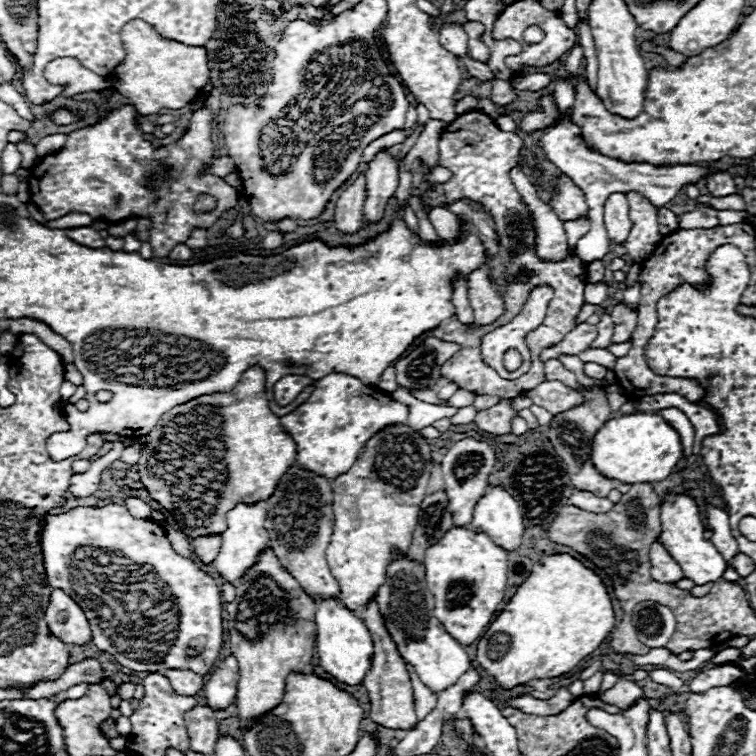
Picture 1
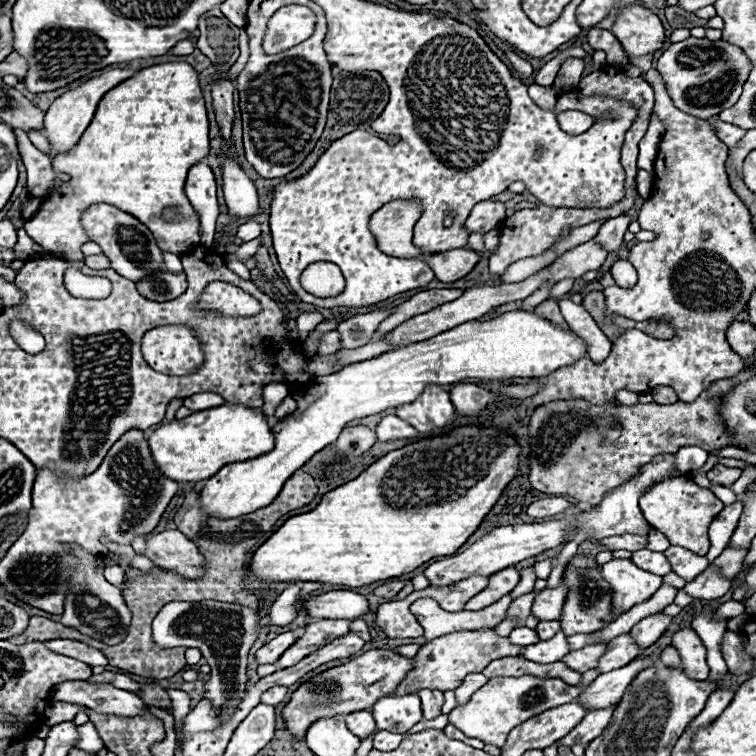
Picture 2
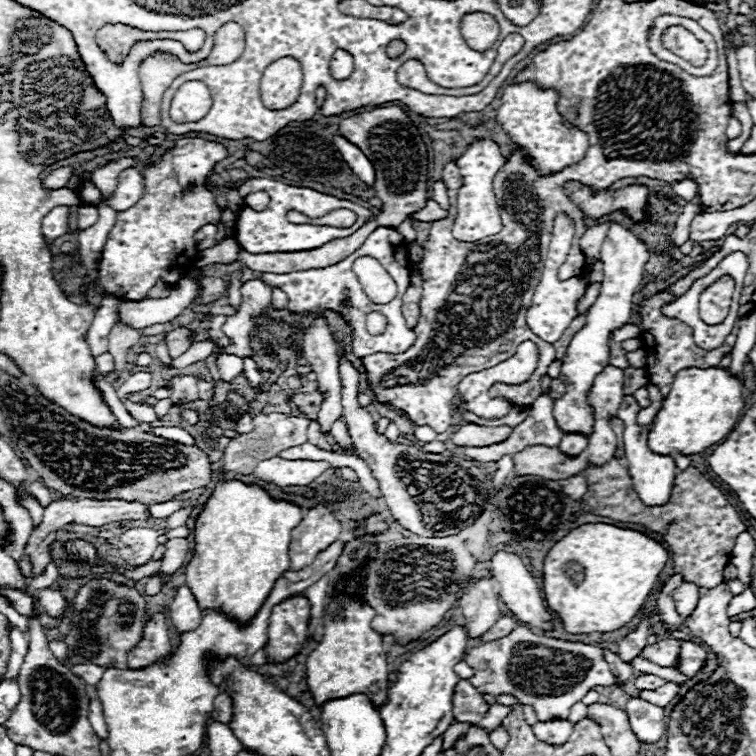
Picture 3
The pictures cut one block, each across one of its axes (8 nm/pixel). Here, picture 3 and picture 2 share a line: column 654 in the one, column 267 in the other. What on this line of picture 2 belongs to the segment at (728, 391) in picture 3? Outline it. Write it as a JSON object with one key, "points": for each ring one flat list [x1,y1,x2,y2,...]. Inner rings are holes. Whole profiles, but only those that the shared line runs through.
{"points":[[222,404,216,408,194,412,182,420,162,424,148,434,150,452,164,476,178,482,208,480,222,466,262,456,274,448,274,434,268,418,262,410,248,408,244,404]]}

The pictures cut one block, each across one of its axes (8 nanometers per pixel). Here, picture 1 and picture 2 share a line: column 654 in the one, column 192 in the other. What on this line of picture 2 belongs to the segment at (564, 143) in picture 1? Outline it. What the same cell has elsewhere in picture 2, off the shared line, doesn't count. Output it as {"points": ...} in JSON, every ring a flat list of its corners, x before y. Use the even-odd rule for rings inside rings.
{"points":[[198,162,188,170,184,192,200,216,202,224,202,244,212,248,214,244,214,226,218,218,216,202,216,182,208,164]]}

